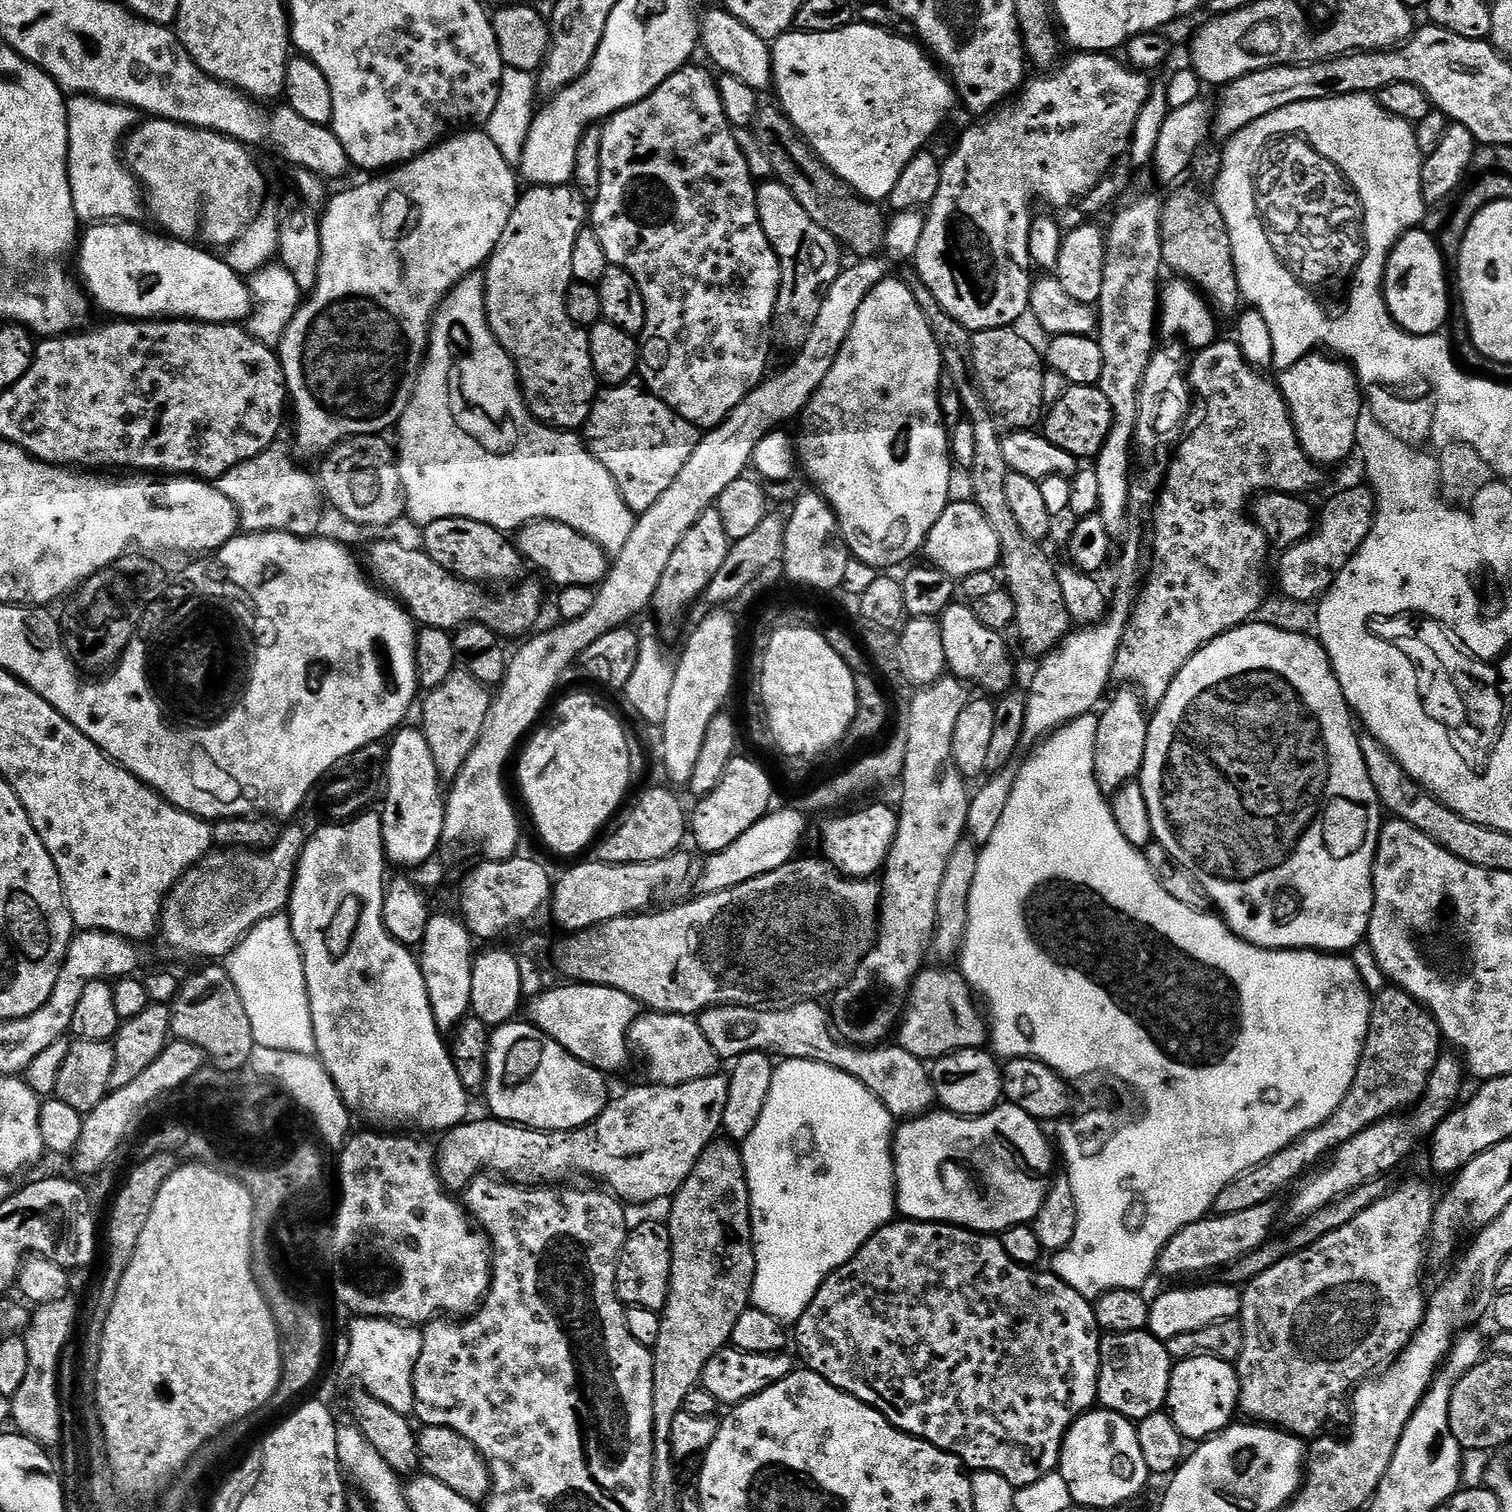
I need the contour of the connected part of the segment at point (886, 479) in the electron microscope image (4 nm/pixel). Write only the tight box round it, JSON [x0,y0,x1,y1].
[794,278,954,570]

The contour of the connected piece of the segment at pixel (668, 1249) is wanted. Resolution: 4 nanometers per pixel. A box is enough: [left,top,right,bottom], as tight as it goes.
[616,1220,672,1312]

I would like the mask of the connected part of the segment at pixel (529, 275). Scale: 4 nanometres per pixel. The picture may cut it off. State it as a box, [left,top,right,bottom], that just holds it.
[484,183,598,430]

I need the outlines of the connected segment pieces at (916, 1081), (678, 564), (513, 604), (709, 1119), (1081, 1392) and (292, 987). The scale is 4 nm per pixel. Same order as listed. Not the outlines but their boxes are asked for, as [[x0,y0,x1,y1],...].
[[698,998,937,1121],[650,507,730,624],[366,540,544,638],[436,1074,728,1205],[794,1218,1102,1488],[226,913,316,1056]]

